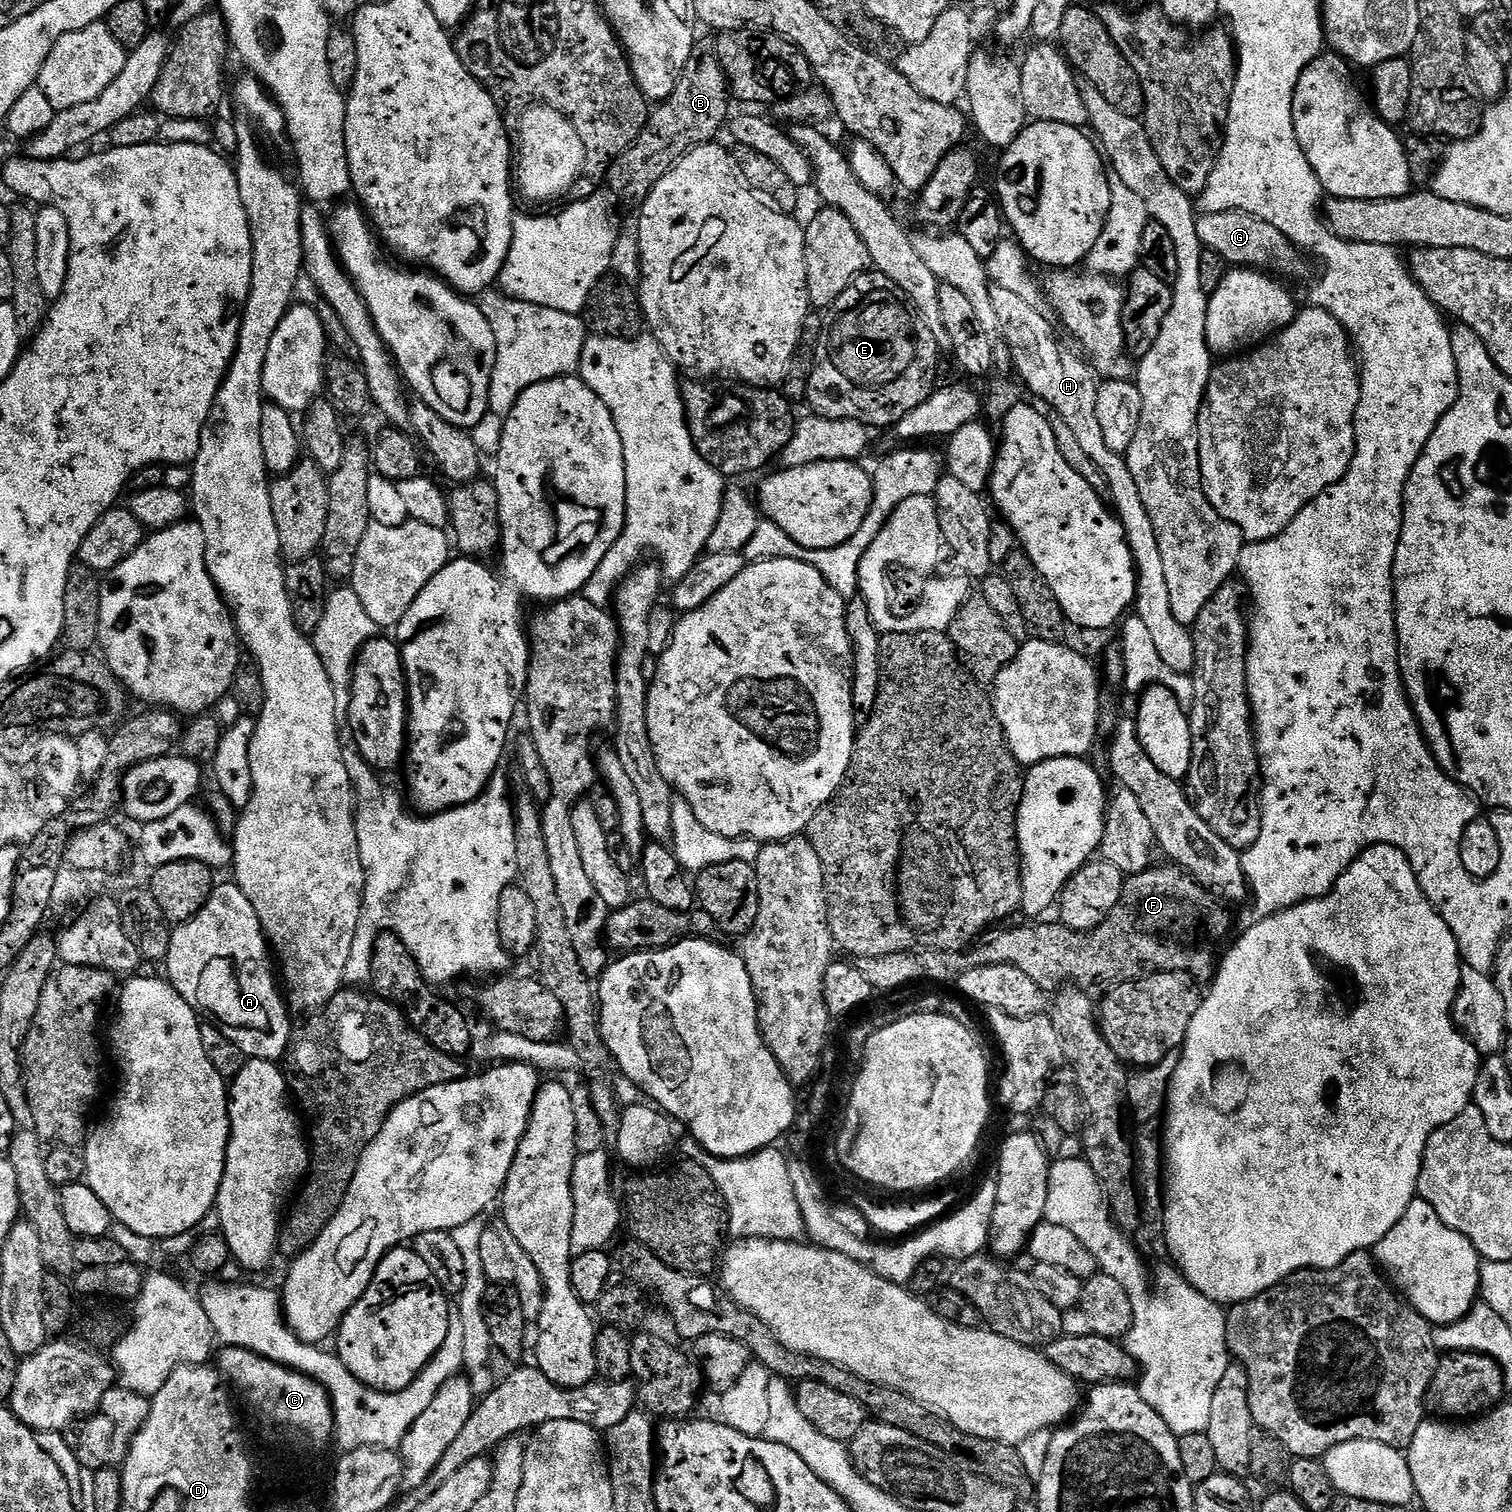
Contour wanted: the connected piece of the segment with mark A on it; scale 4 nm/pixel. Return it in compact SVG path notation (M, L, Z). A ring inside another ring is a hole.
M217 883L200 913L172 932L167 966L166 979L172 989L197 1014L209 1016L213 1025L223 1029L241 1056L248 1060L283 1061L292 1041L293 1017L278 987L264 928L258 922L258 914L254 914L254 906L250 906L250 898L242 894L237 884Z

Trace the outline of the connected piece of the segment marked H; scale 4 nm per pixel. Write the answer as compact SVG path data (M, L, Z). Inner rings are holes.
M996 286L992 289L992 297L1004 340L1012 348L1017 375L1020 374L1025 386L1041 400L1041 405L1049 404L1049 409L1065 420L1084 453L1105 476L1111 507L1122 522L1136 562L1134 615L1142 618L1148 628L1162 662L1166 662L1166 666L1175 672L1191 673L1196 666L1196 644L1192 640L1189 625L1174 618L1174 610L1170 606L1170 589L1166 587L1162 550L1158 550L1158 534L1154 534L1154 522L1150 522L1150 513L1142 503L1142 494L1134 482L1134 474L1130 474L1127 459L1121 453L1110 450L1110 446L1106 446L1106 438L1102 438L1102 425L1098 422L1098 377L1092 365L1083 355L1064 353L1051 322L1043 316L1045 313L1032 308L1030 302L1025 302L1023 298L1018 298L1014 290Z

